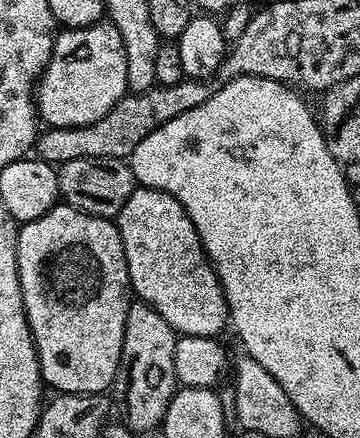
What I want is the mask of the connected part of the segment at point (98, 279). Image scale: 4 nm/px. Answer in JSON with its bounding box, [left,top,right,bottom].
[16,203,132,394]

